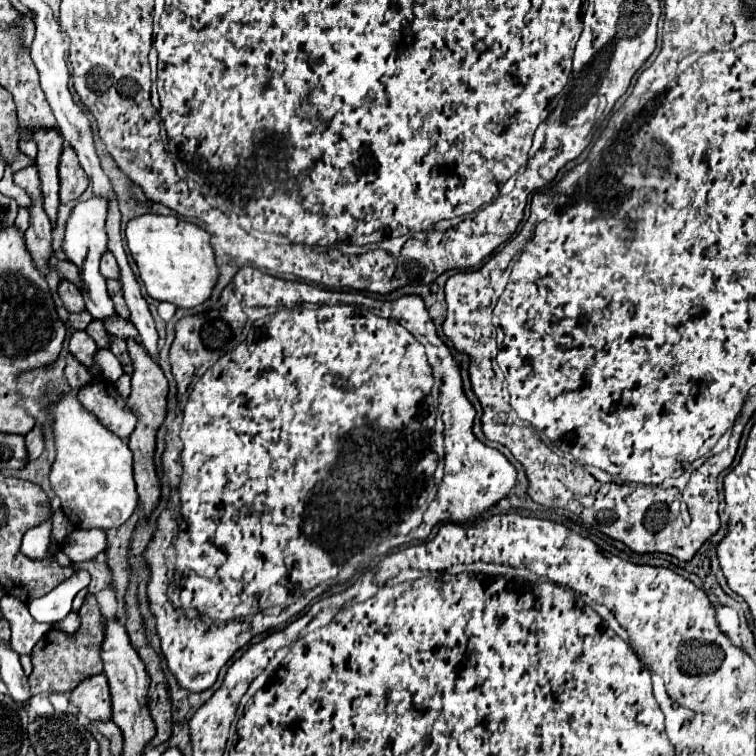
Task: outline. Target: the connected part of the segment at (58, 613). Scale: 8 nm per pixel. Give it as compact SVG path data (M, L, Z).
M76 571L70 579L66 579L64 583L60 583L46 597L40 597L40 599L30 601L26 607L28 607L30 615L38 623L54 623L54 621L60 621L60 619L64 619L70 613L72 601L76 597L76 593L80 589L88 587L88 583L90 583L90 573L88 571Z

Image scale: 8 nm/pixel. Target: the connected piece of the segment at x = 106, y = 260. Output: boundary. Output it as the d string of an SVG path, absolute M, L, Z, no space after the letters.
M108 251L104 253L102 257L102 263L100 263L100 273L104 279L120 279L120 269L118 269L118 263L114 259L114 255Z

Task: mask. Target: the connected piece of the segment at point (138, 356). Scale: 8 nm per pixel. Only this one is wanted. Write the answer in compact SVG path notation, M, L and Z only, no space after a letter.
M128 339L128 353L134 361L134 375L132 375L132 393L128 397L128 405L132 405L134 413L138 415L138 425L128 439L128 447L134 453L134 481L138 487L140 503L144 509L144 517L150 517L152 511L158 507L160 501L160 479L156 475L154 465L154 451L156 451L156 433L166 419L166 395L168 395L168 381L160 369L160 365L142 349L142 345Z

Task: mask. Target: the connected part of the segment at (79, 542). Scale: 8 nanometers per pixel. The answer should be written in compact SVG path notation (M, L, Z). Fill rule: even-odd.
M76 529L68 535L66 545L64 545L64 553L74 561L74 563L82 563L82 561L92 561L98 553L106 551L108 543L106 543L106 531L102 529Z

